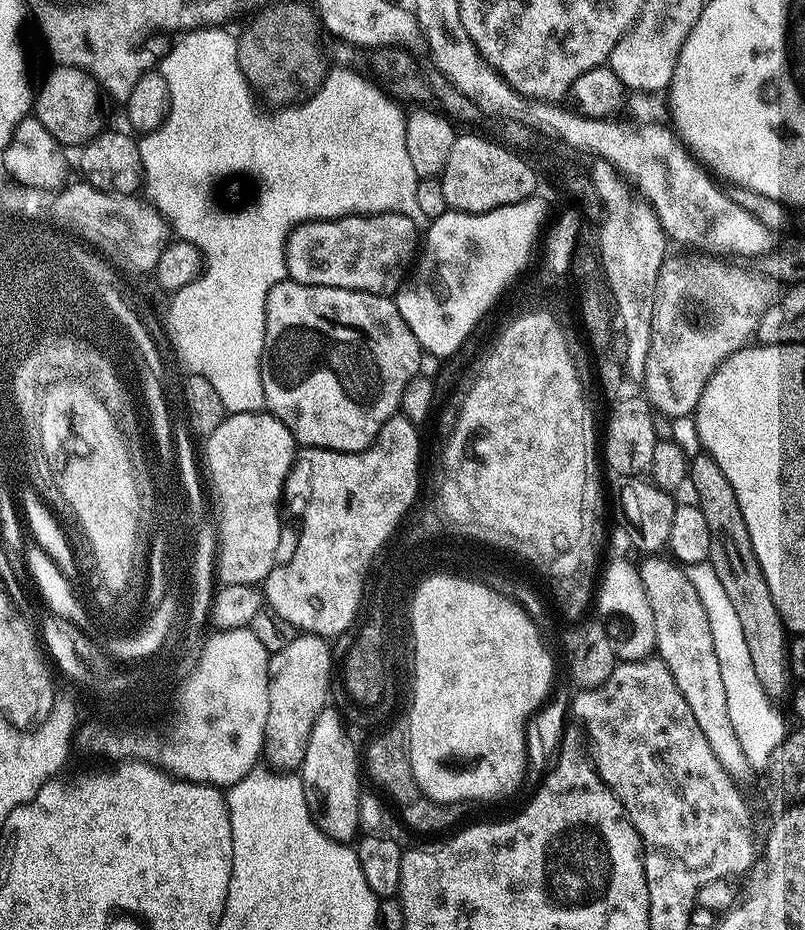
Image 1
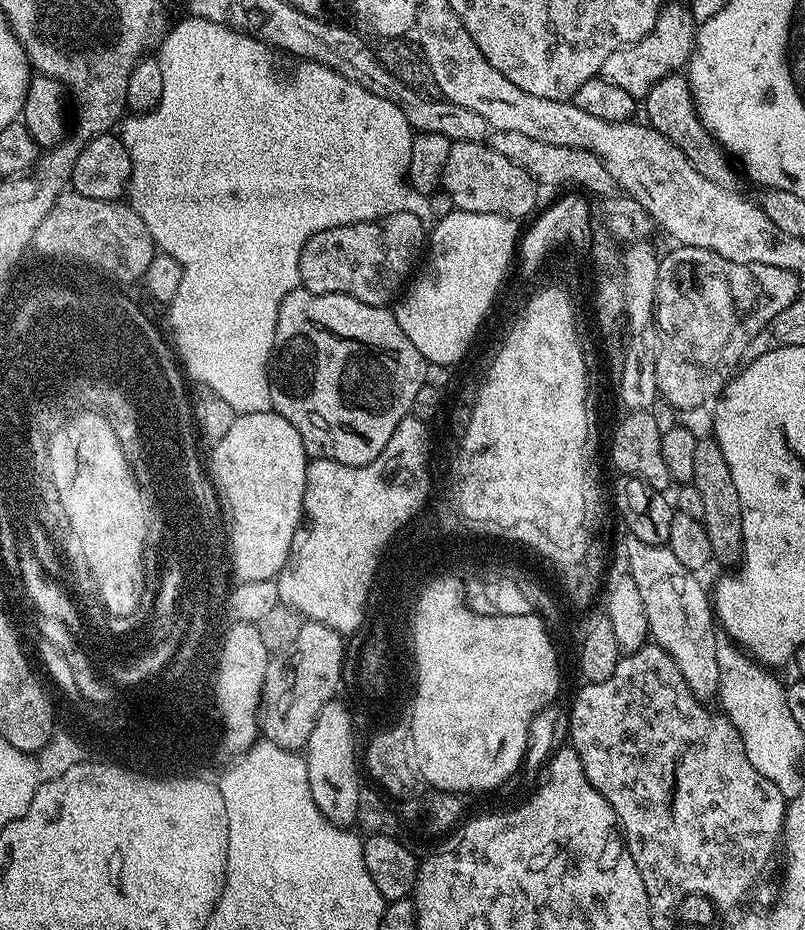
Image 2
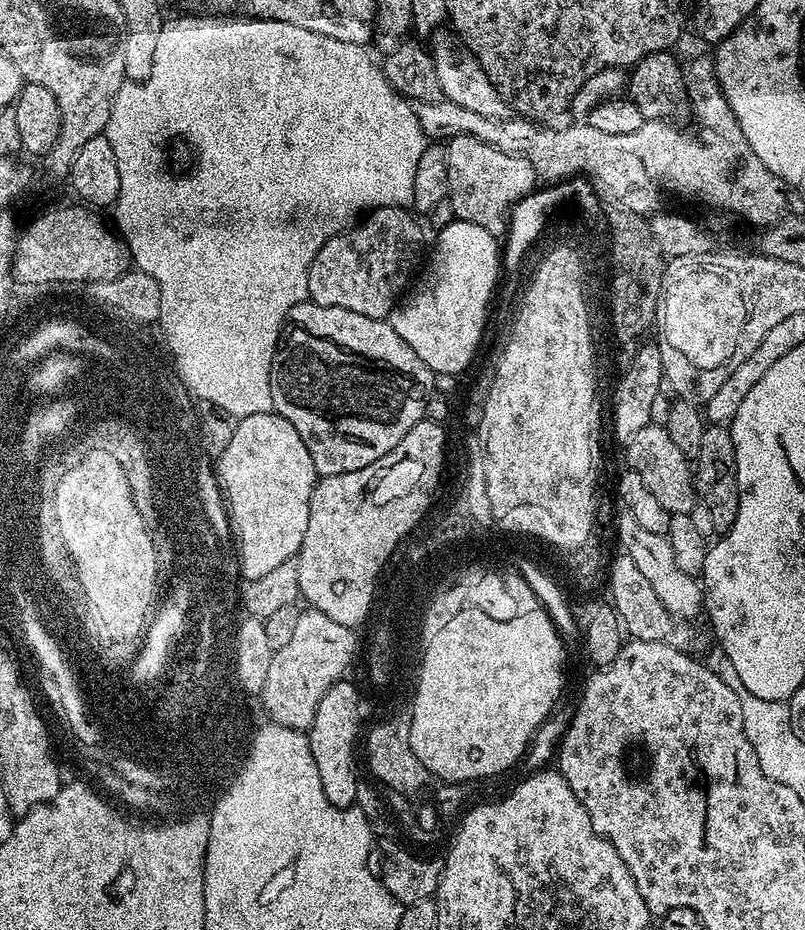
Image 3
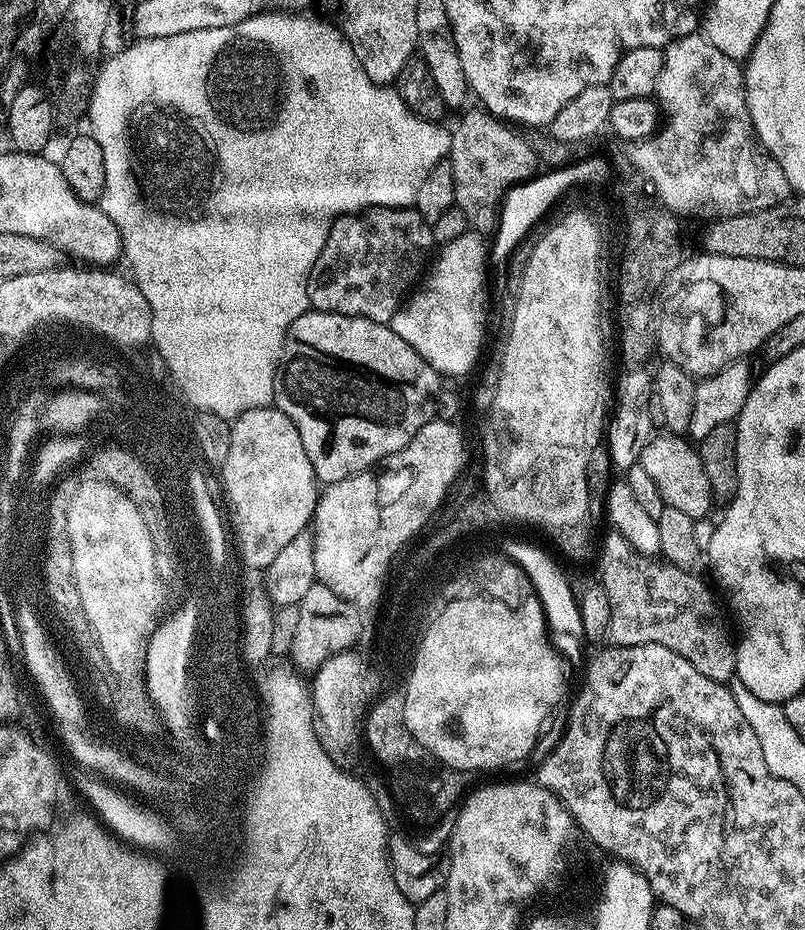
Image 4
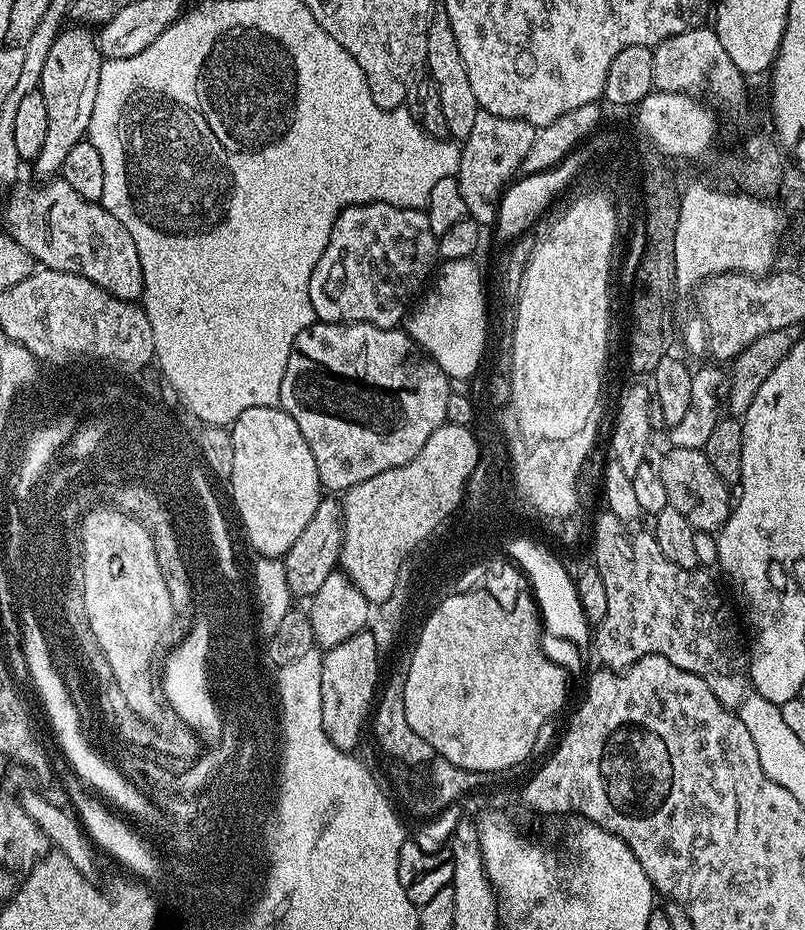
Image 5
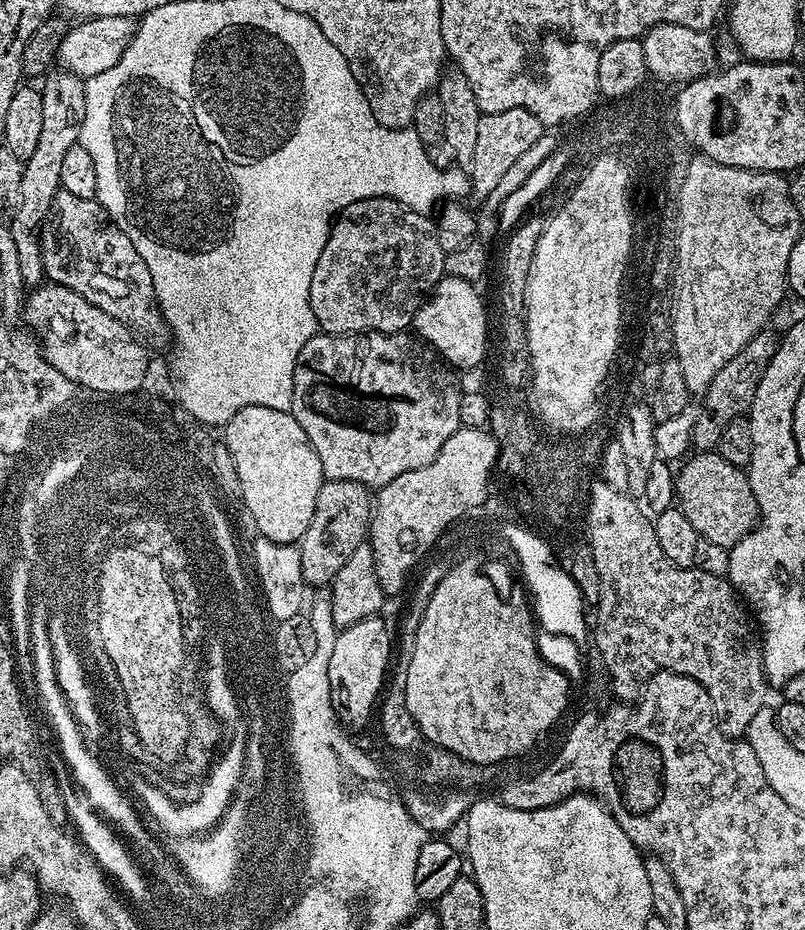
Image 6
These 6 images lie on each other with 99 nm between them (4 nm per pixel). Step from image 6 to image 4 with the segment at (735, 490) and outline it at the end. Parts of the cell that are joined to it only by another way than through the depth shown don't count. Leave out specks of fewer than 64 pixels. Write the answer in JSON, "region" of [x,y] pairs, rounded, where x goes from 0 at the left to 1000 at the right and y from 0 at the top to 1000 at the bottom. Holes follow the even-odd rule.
{"region":[[[811,468],[798,484],[795,500],[798,505],[802,505],[802,510],[807,510],[812,523],[817,523],[817,531],[822,531],[829,545],[847,548],[847,553],[857,553],[860,559],[872,558],[884,551],[882,548],[887,545],[887,539],[877,505],[872,505],[872,492],[868,485],[848,468]]]}

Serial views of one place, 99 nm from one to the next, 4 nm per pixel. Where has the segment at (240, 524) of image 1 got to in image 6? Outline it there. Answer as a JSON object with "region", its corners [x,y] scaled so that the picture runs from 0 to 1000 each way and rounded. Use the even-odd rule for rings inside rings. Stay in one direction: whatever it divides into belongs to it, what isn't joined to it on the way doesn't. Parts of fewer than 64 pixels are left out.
{"region":[[[312,434],[291,445],[291,449],[277,461],[277,477],[283,481],[294,502],[299,518],[301,546],[308,549],[311,558],[318,562],[318,572],[347,585],[368,585],[380,574],[385,566],[385,557],[390,557],[390,544],[395,535],[395,527],[404,518],[400,497],[395,497],[395,488],[385,480],[380,471],[380,462],[370,458],[361,442],[352,443],[330,437]]]}

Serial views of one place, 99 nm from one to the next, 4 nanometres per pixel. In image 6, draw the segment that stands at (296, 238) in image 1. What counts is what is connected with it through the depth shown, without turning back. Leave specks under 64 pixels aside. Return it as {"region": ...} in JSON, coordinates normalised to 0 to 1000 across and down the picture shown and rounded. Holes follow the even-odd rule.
{"region":[[[466,211],[440,217],[425,225],[412,239],[412,246],[405,256],[405,265],[400,265],[400,273],[395,273],[395,286],[390,286],[390,299],[385,299],[385,329],[390,333],[394,354],[409,361],[434,361],[437,357],[499,357],[513,352],[519,333],[527,328],[532,317],[542,311],[542,304],[552,300],[552,276],[554,272],[544,265],[544,252],[540,240],[528,229],[516,228],[499,222],[483,211]]]}

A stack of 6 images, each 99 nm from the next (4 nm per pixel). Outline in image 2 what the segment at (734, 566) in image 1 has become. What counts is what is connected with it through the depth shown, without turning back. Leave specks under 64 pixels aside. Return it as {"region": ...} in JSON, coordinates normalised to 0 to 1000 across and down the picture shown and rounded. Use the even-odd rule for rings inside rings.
{"region":[[[887,471],[866,472],[862,480],[862,514],[858,519],[873,539],[875,569],[882,578],[886,603],[891,608],[918,608],[924,596],[922,540],[917,540],[917,526],[912,523],[912,514],[907,514],[907,501],[902,501],[897,480],[892,480]]]}

